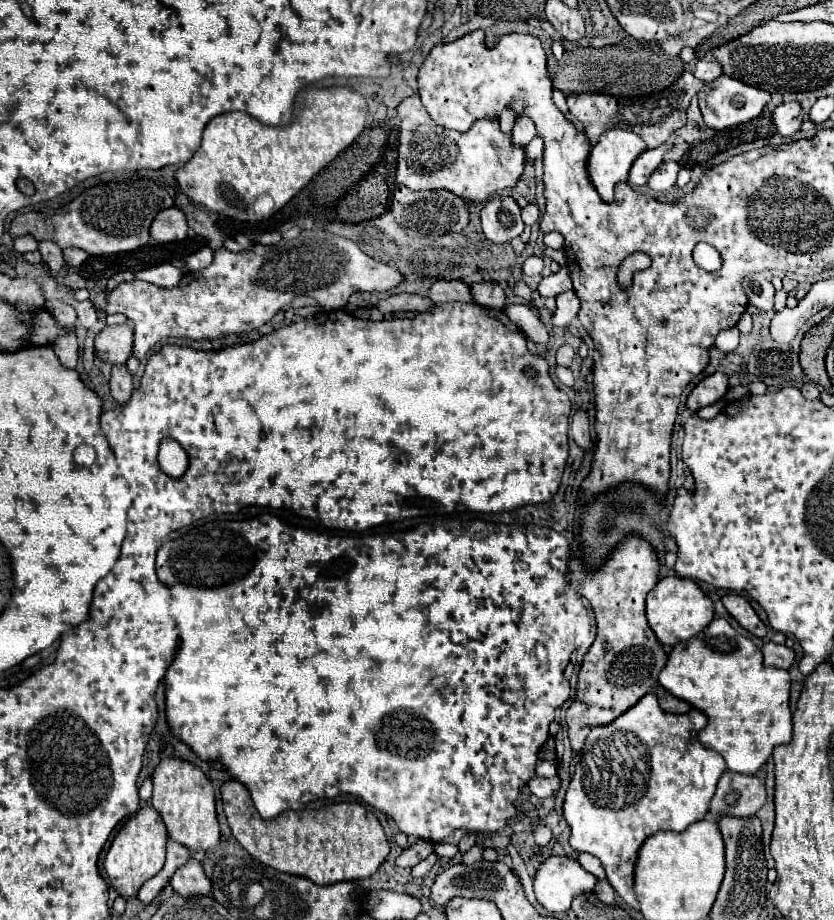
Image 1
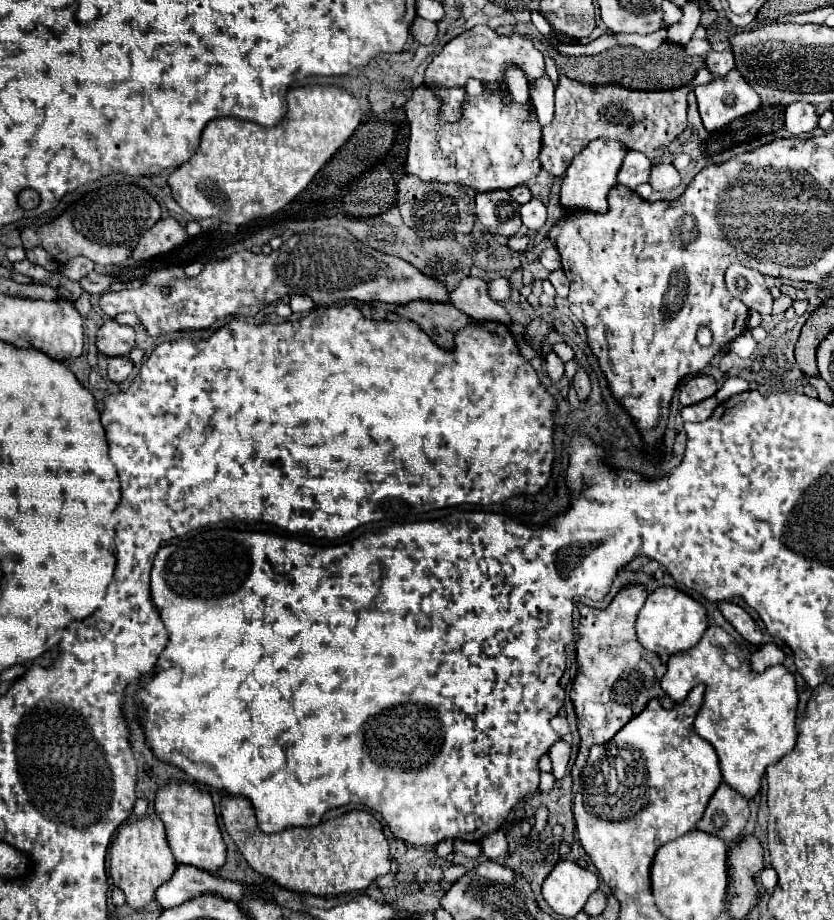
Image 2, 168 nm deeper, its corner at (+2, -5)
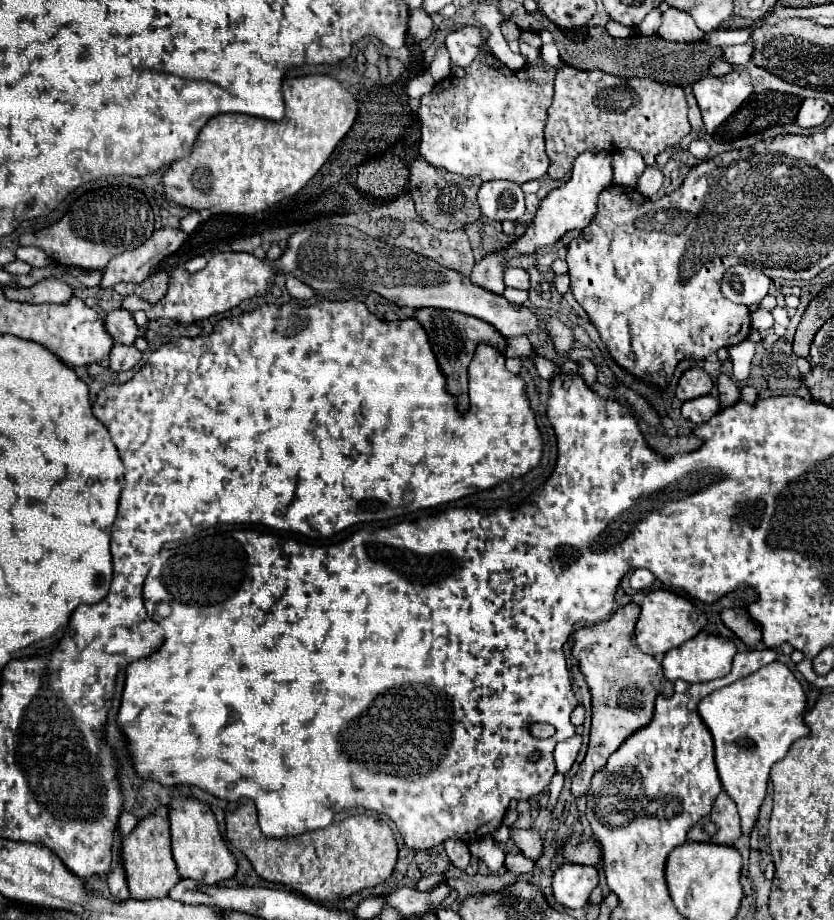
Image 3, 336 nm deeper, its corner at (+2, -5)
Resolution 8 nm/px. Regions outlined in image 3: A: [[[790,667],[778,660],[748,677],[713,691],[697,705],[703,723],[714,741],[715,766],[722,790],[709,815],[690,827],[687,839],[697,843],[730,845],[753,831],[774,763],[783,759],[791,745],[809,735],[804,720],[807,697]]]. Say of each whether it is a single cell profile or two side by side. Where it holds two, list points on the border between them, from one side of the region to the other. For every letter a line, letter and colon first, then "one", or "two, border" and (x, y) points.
A: two, border (721, 790), (736, 806), (739, 826), (743, 836)

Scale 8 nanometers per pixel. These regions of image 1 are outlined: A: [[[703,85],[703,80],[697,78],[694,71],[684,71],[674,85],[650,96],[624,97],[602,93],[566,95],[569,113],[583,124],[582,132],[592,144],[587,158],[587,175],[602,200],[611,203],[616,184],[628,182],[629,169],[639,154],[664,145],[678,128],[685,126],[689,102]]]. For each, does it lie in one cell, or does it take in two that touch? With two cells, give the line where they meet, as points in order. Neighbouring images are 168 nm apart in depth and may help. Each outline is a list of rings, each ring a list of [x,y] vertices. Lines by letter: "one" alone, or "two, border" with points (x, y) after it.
A: two, border (592, 145), (606, 129), (617, 127), (634, 131), (643, 140), (647, 148)

